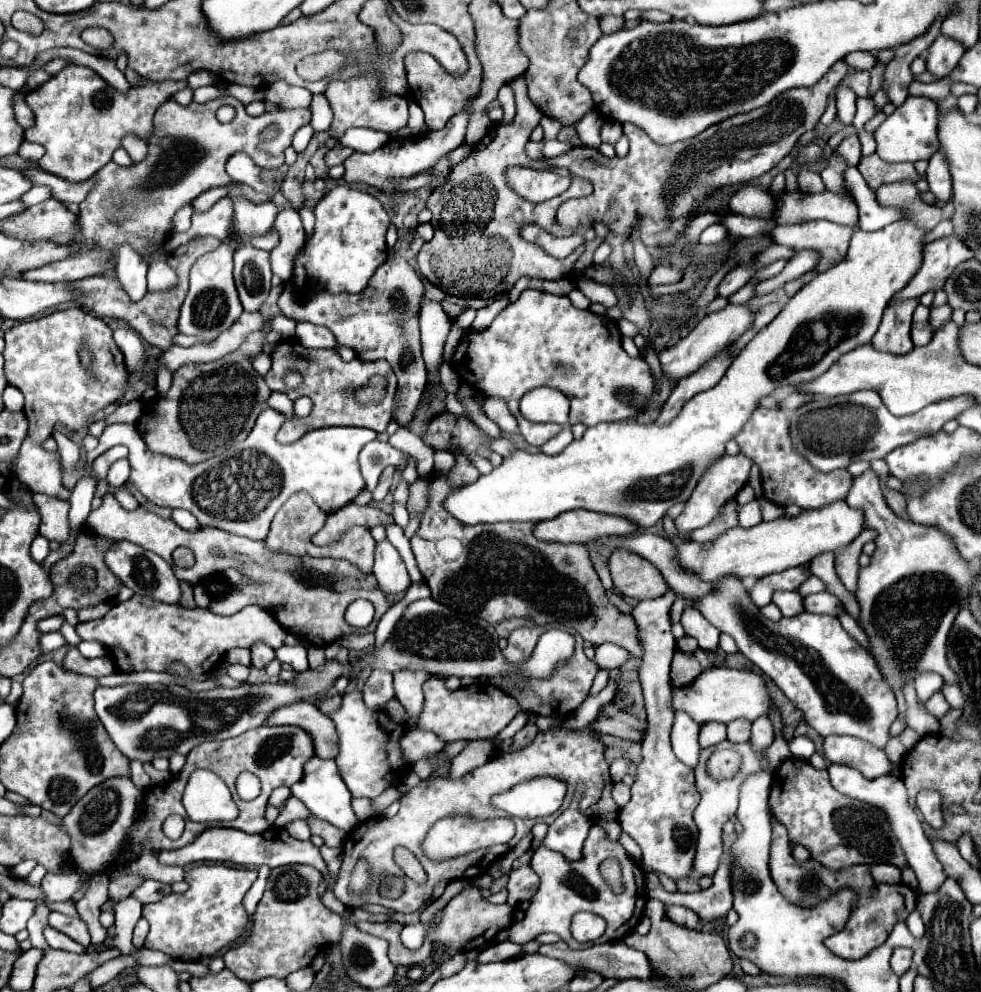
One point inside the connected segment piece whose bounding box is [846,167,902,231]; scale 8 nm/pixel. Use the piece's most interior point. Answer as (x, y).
(873, 216)

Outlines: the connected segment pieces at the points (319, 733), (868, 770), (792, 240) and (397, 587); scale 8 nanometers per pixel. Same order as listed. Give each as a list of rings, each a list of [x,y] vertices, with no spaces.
[[[298,701],[274,711],[266,723],[268,725],[298,725],[312,735],[316,755],[320,759],[334,759],[338,755],[338,735],[336,735],[334,721],[308,701]]]
[[[824,737],[824,757],[834,765],[848,765],[858,769],[864,777],[874,779],[888,775],[892,765],[882,749],[872,747],[870,743],[854,737]]]
[[[808,221],[802,225],[802,231],[796,231],[796,225],[776,225],[772,237],[776,239],[776,243],[794,247],[798,251],[800,249],[822,251],[822,261],[816,269],[826,271],[846,255],[852,229],[836,225],[832,221]]]
[[[386,539],[376,545],[376,563],[374,563],[374,577],[378,581],[378,587],[384,595],[398,597],[408,591],[410,577],[404,567],[404,561],[400,559],[398,551],[392,547],[392,543]]]

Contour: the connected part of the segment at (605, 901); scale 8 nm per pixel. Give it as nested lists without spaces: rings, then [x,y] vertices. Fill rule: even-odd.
[[[592,825],[590,833],[586,837],[586,843],[582,849],[582,859],[568,861],[562,853],[550,851],[546,847],[538,847],[532,855],[530,867],[534,869],[534,873],[540,875],[540,887],[538,887],[536,895],[530,899],[528,909],[514,913],[514,919],[510,925],[510,941],[514,941],[514,943],[528,943],[534,937],[538,937],[540,933],[560,935],[570,945],[570,949],[582,949],[582,947],[590,947],[594,943],[620,941],[622,937],[628,935],[630,929],[634,929],[638,925],[638,921],[644,913],[644,905],[646,905],[644,871],[640,869],[640,865],[634,859],[628,857],[628,853],[624,851],[622,845],[610,843],[606,839],[606,833],[596,825]],[[608,857],[620,859],[620,865],[622,865],[622,877],[624,877],[626,891],[620,895],[612,893],[612,889],[608,887],[608,883],[602,879],[602,875],[598,871],[598,865]],[[638,901],[640,901],[640,907],[638,907]],[[578,911],[590,911],[594,915],[600,915],[606,921],[604,935],[600,939],[596,939],[594,943],[578,943],[572,939],[570,919]]]

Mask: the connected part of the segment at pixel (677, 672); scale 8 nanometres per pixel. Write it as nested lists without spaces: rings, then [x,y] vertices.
[[[678,651],[672,659],[672,671],[670,671],[670,679],[674,687],[682,687],[686,683],[692,683],[698,675],[700,675],[700,663],[696,661],[694,653],[682,653]]]

